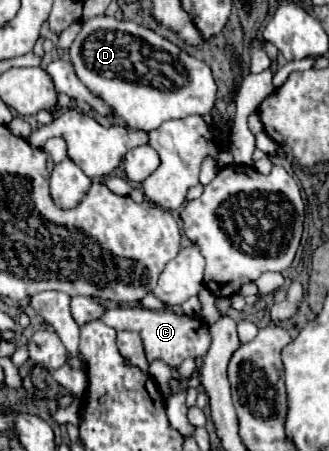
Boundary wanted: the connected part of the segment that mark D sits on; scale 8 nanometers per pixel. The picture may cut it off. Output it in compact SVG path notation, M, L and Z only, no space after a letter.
M96 16L84 22L80 34L70 46L70 60L82 84L102 96L114 108L114 114L120 116L132 130L150 132L172 118L186 118L192 114L208 116L216 106L216 82L212 78L212 70L204 62L192 58L166 38L136 22L116 20L110 16Z

